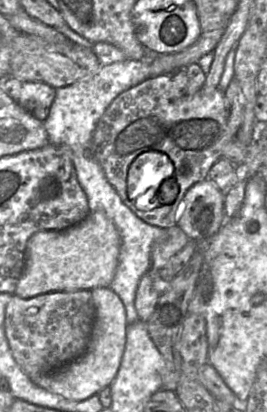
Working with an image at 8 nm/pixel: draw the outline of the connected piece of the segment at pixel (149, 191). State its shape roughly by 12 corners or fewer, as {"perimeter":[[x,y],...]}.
{"perimeter":[[145,151],[131,163],[131,199],[151,205],[174,173],[164,153]]}

